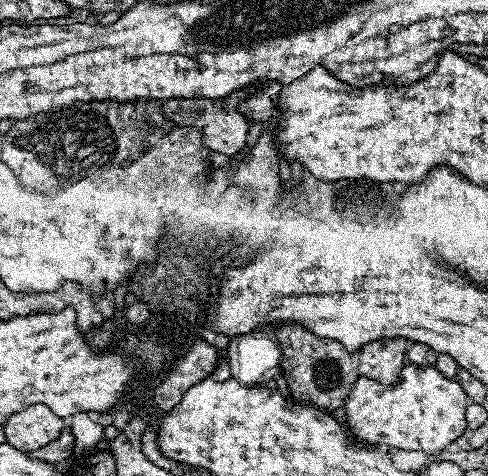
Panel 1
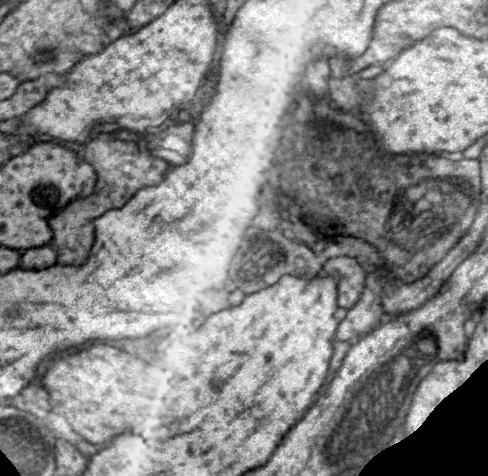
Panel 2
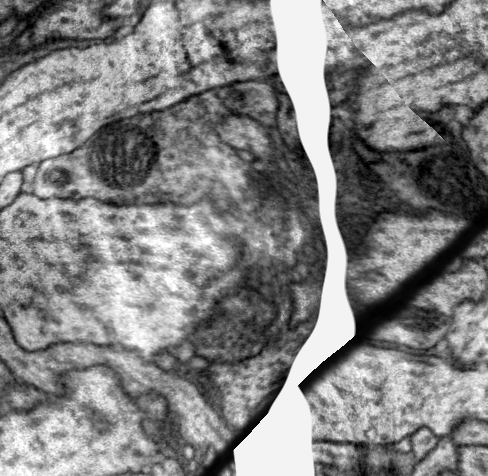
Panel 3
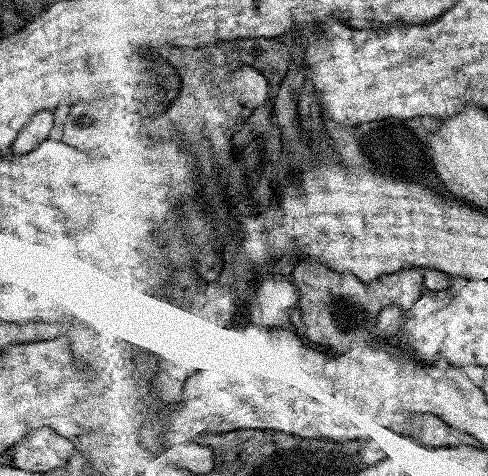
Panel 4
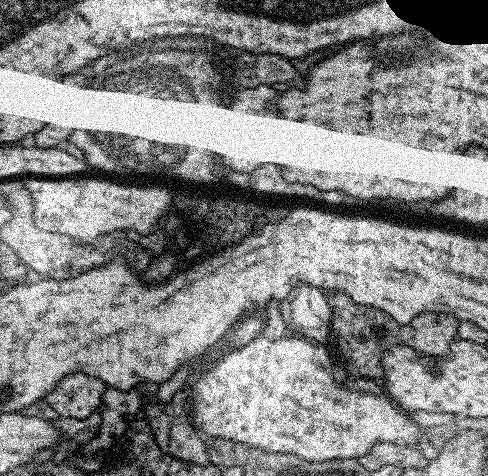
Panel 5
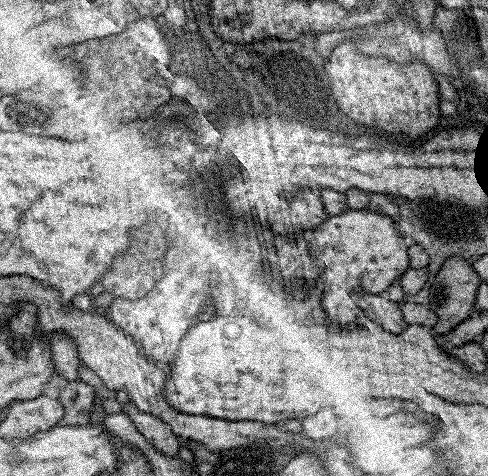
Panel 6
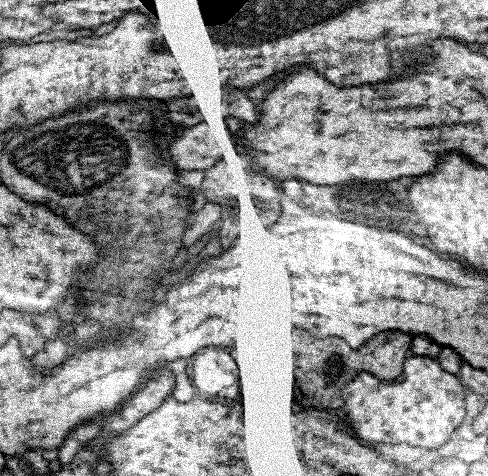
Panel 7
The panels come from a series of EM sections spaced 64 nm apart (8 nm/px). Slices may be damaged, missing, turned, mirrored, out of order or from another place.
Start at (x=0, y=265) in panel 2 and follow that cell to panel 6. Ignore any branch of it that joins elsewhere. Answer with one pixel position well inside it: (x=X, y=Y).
(x=358, y=200)

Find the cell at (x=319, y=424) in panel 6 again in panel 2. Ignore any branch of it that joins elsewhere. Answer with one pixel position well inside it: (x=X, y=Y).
(x=3, y=85)

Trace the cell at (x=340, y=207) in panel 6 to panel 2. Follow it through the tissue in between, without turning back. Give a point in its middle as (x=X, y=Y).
(x=43, y=256)

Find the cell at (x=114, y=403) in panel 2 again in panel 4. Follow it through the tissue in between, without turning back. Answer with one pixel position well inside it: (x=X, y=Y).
(x=483, y=158)

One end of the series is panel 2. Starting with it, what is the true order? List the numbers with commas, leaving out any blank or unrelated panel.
2, 5, 7, 1, 4, 3, 6

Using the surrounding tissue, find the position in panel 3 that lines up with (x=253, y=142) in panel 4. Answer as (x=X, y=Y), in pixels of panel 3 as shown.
(x=269, y=194)

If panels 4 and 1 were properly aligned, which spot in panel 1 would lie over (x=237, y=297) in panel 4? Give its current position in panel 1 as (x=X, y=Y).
(x=219, y=350)

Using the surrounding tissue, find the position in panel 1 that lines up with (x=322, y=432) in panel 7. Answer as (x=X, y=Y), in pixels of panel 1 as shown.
(x=314, y=432)

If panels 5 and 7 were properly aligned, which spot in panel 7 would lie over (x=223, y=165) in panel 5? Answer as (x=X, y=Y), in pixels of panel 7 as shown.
(x=169, y=166)

